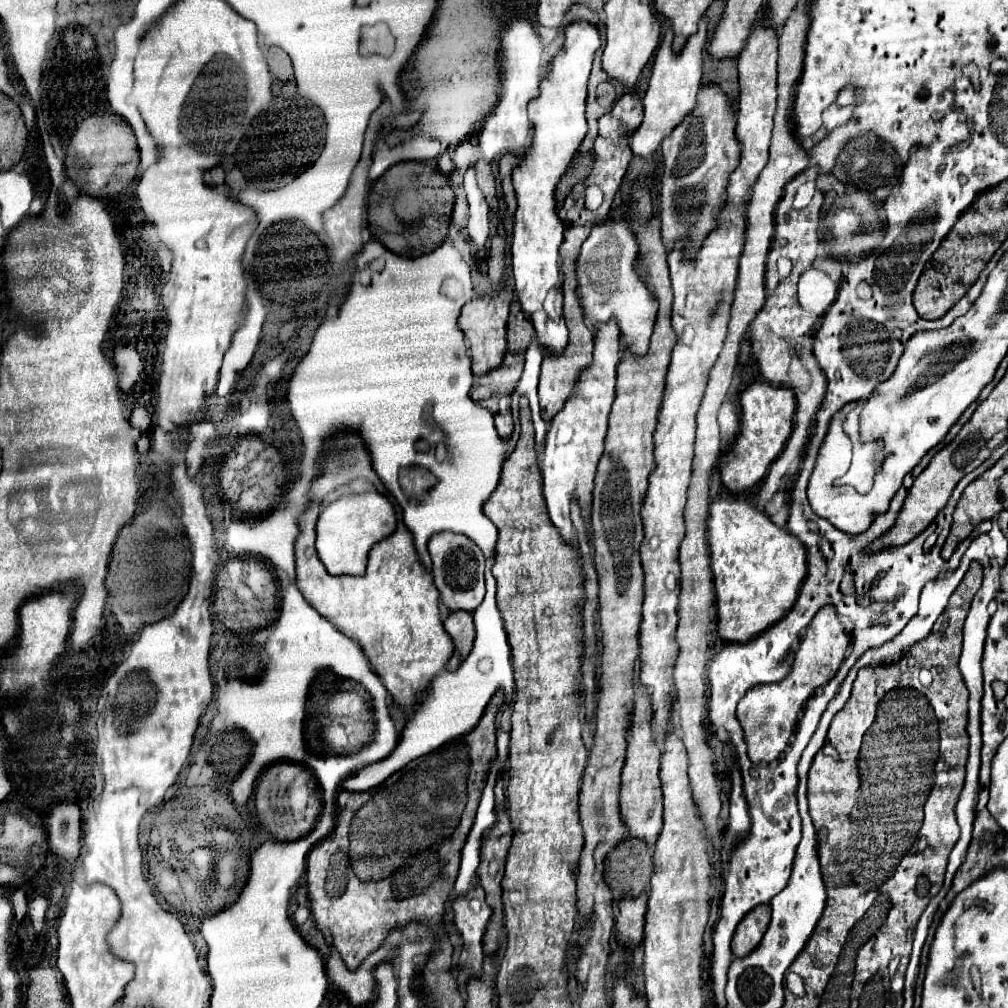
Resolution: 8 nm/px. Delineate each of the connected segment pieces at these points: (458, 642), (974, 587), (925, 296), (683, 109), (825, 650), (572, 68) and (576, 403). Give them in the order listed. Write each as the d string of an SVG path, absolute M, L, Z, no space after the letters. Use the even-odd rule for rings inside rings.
M451 612L445 620L445 630L451 636L455 648L461 654L461 660L467 658L467 654L473 648L473 640L475 640L475 626L473 626L473 616L469 612Z
M971 564L971 568L967 570L965 578L959 584L959 590L955 592L955 594L963 594L963 616L967 614L967 604L965 602L971 602L971 598L981 588L981 576L983 576L983 568L979 568L979 564Z
M945 244L935 252L935 256L931 258L931 262L927 264L927 268L923 270L919 284L913 292L913 306L917 310L917 314L925 320L937 320L943 318L957 300L961 300L967 290L975 284L975 280L979 278L981 270L985 268L985 264L989 262L991 252L981 252L973 254L973 252L953 252L953 250L945 250Z
M701 20L699 32L691 36L683 48L683 52L675 54L671 50L671 30L665 30L661 44L655 52L655 64L653 64L653 74L649 80L649 88L643 98L643 122L639 128L629 132L627 144L633 152L633 156L639 156L643 160L651 160L653 154L659 150L661 142L665 136L669 136L675 130L675 124L683 122L683 116L687 116L695 108L695 98L697 90L701 86L701 74L703 74L703 52L705 52L705 42L707 42L707 22Z
M831 606L821 608L813 618L811 626L807 628L807 636L799 646L791 674L781 682L751 688L737 706L737 720L743 728L749 760L771 762L781 756L781 752L789 744L791 734L795 732L797 716L803 710L805 702L813 696L813 692L819 686L827 684L835 676L841 662L845 660L847 648L849 648L849 636L841 628L835 610Z
M575 22L565 30L565 48L553 58L551 66L545 66L545 80L541 80L541 94L529 104L529 118L533 122L533 148L521 160L513 172L513 186L517 192L517 212L513 228L513 276L515 294L521 310L535 326L535 338L545 352L561 354L567 346L569 332L561 314L561 272L559 272L559 246L565 238L565 222L557 216L555 186L567 172L577 148L581 146L587 120L585 120L585 98L587 80L597 48L601 46L599 32L587 22ZM549 294L555 294L557 314L549 316L543 304Z
M615 320L607 324L599 324L595 334L595 350L593 364L581 372L579 382L575 384L575 396L567 400L563 410L551 420L551 428L547 432L547 442L541 454L541 470L543 470L543 496L547 500L549 516L553 526L559 530L565 544L575 544L575 528L569 518L571 500L577 500L581 508L581 516L587 522L591 518L591 498L593 498L593 480L597 474L597 462L605 452L605 434L607 434L607 418L611 412L611 404L615 400L615 378L617 364L621 360L621 344L619 344L619 328Z

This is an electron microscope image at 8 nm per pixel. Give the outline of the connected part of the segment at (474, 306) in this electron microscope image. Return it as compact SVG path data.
M511 286L501 288L495 296L485 296L485 298L473 298L461 308L459 316L459 328L463 330L469 350L471 350L471 372L475 376L483 376L495 368L501 366L505 350L507 350L507 316L509 316L509 306L513 302L515 294Z

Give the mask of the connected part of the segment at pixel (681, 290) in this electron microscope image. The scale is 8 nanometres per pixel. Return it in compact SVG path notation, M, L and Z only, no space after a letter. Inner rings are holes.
M751 30L747 44L737 60L739 64L739 112L735 136L741 144L741 160L737 170L731 174L727 186L727 204L717 216L717 226L707 234L699 252L687 260L683 256L683 242L677 242L669 252L667 264L673 286L673 308L671 326L677 332L677 344L673 346L671 364L667 372L667 388L659 422L655 430L655 470L649 476L649 488L641 510L645 540L641 548L641 564L645 572L645 600L643 600L643 622L639 632L639 682L647 688L653 708L653 736L655 740L665 738L673 730L673 702L675 682L673 668L679 654L675 640L677 630L677 608L681 592L681 570L679 570L679 544L685 536L685 494L691 478L691 460L695 444L695 416L701 406L709 370L713 368L729 324L729 312L733 304L733 292L737 286L739 258L745 244L745 218L747 204L751 200L751 186L759 178L763 166L769 160L769 140L773 130L773 114L777 106L777 36L771 32Z

